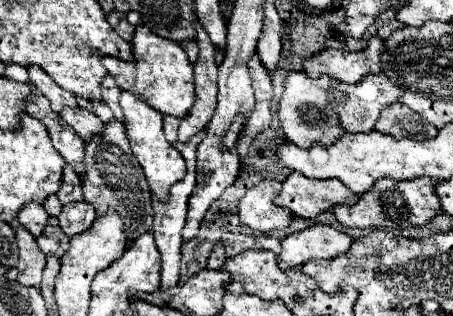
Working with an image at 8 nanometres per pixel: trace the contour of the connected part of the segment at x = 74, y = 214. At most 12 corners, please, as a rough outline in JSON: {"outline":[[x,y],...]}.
{"outline":[[89,202],[63,206],[57,220],[67,236],[81,234],[95,220]]}

